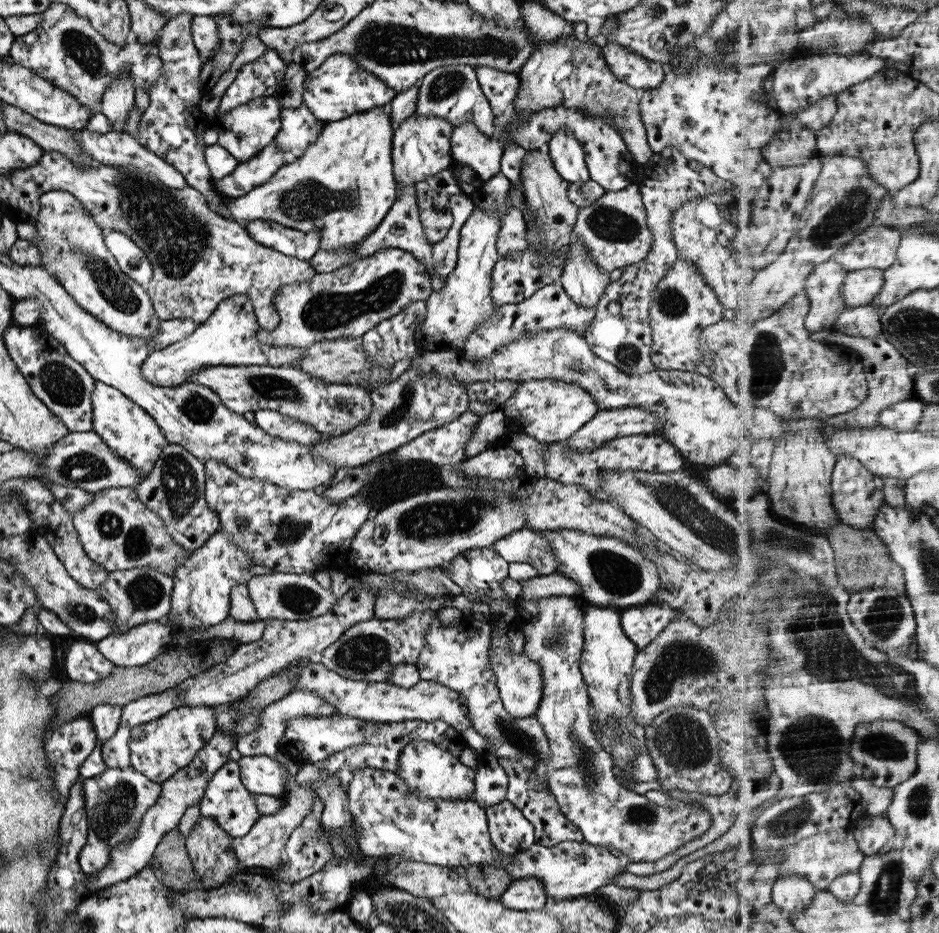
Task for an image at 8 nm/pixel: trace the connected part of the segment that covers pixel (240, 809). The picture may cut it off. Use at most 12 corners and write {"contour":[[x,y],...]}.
{"contour":[[229,760],[207,782],[197,818],[242,837],[260,818]]}

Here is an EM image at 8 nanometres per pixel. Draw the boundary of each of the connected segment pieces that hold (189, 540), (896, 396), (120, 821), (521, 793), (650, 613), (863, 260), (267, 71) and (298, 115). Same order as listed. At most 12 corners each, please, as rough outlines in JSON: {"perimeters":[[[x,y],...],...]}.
{"perimeters":[[[167,443],[133,487],[190,553],[218,532],[204,463]],[[832,329],[815,342],[853,350],[870,394],[859,409],[827,422],[841,430],[875,428],[879,414],[916,396],[905,359],[883,336]],[[131,726],[99,746],[107,768],[83,779],[83,873],[106,866],[161,794],[129,765]],[[522,766],[506,768],[507,796],[531,823],[534,843],[581,842],[551,792]],[[665,603],[621,608],[619,626],[640,649],[679,613]],[[873,224],[835,253],[847,271],[895,265],[902,234]],[[266,48],[239,67],[215,116],[272,95],[285,74],[279,53]],[[303,104],[280,107],[275,143],[299,158],[325,123]]]}

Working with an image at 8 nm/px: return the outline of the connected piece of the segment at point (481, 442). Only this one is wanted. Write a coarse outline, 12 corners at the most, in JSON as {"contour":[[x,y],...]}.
{"contour":[[500,410],[481,415],[464,444],[471,458],[503,439]]}

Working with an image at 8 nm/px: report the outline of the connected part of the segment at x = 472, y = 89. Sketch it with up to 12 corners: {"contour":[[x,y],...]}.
{"contour":[[472,66],[434,68],[414,115],[472,122],[494,137],[494,116]]}

